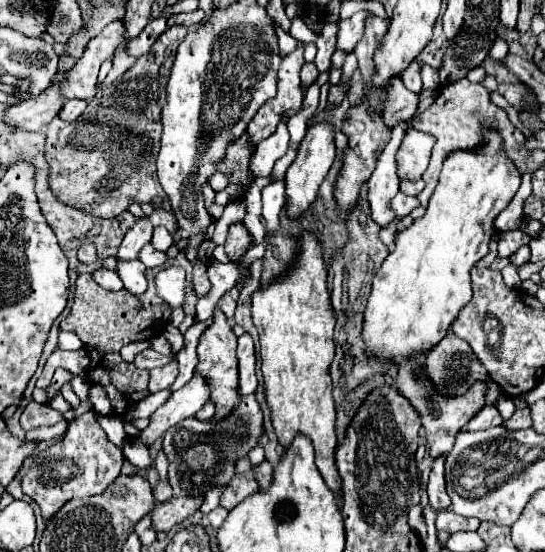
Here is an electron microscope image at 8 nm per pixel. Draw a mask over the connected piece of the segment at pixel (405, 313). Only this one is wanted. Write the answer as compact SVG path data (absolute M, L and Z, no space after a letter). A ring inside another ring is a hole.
M485 127L483 137L485 143L481 141L479 147L469 151L457 149L445 157L443 171L429 199L425 215L415 219L411 227L397 233L395 249L387 255L381 269L377 271L363 323L363 339L371 355L395 359L401 355L411 355L413 351L429 351L433 343L441 341L447 335L447 329L457 319L461 307L469 303L473 295L469 273L475 263L489 253L491 237L497 233L495 219L511 203L521 185L521 173L503 149L505 139L501 137L501 133Z

